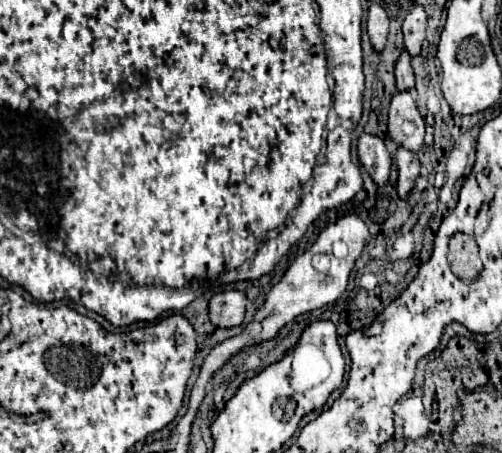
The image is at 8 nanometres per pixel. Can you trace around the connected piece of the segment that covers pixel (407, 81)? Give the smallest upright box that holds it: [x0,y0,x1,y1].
[396,51,414,91]

